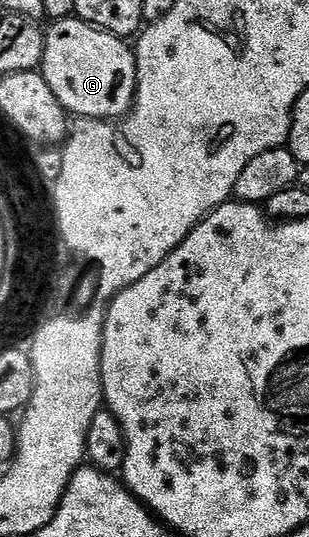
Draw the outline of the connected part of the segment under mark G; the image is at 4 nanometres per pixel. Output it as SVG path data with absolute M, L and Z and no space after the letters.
M77 16L54 22L51 27L51 30L45 31L46 43L40 72L48 88L56 92L56 100L60 100L60 104L71 115L78 114L74 116L79 119L117 120L125 118L134 106L136 96L136 60L131 43L125 38L117 38L114 34L98 30Z

